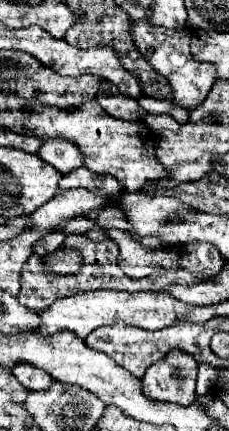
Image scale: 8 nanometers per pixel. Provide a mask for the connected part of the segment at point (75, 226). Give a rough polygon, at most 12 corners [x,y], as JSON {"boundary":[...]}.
{"boundary":[[71,218],[61,232],[67,234],[85,234],[97,224],[93,220]]}

